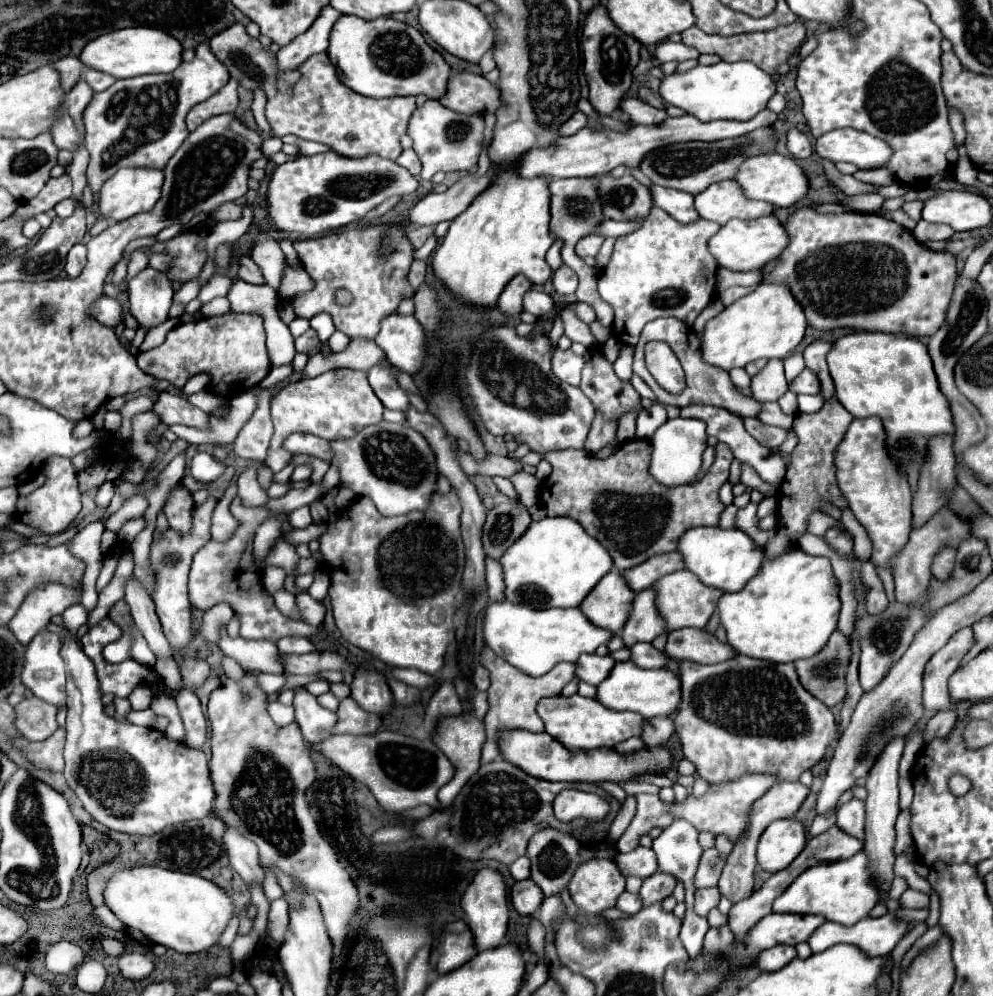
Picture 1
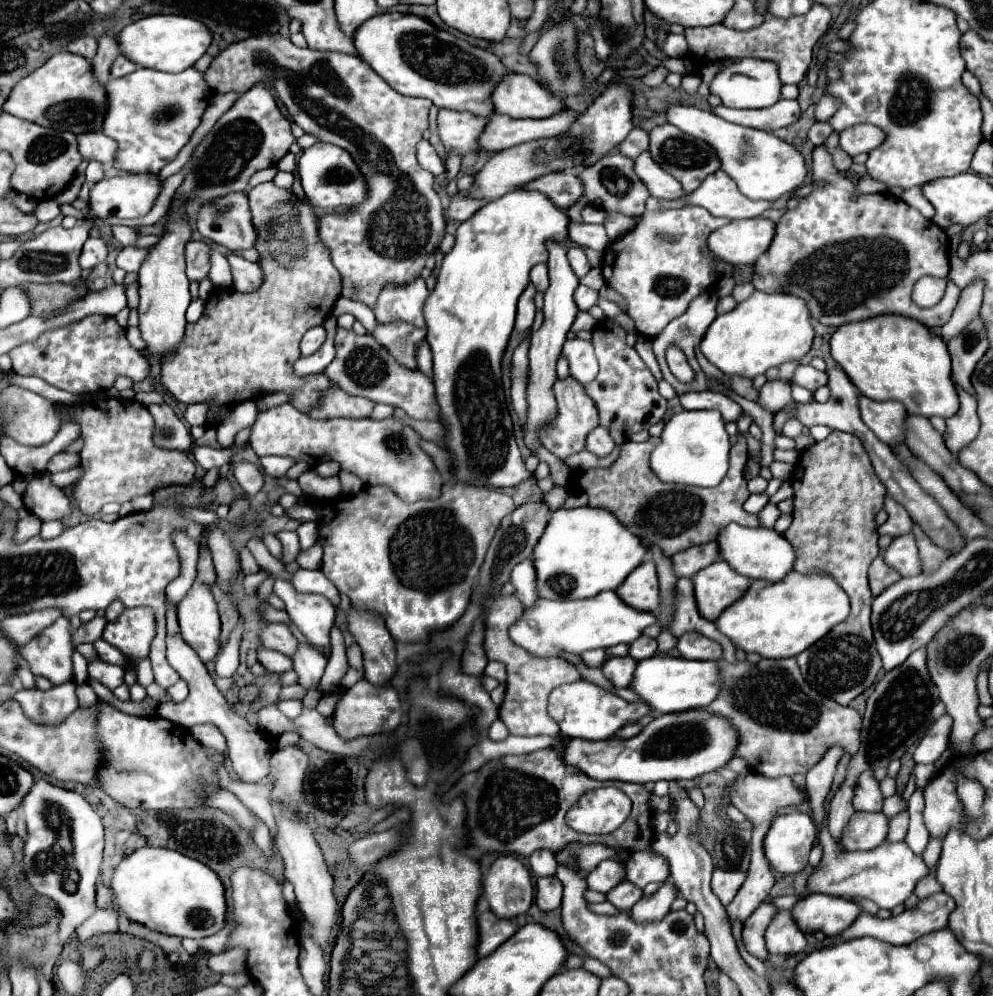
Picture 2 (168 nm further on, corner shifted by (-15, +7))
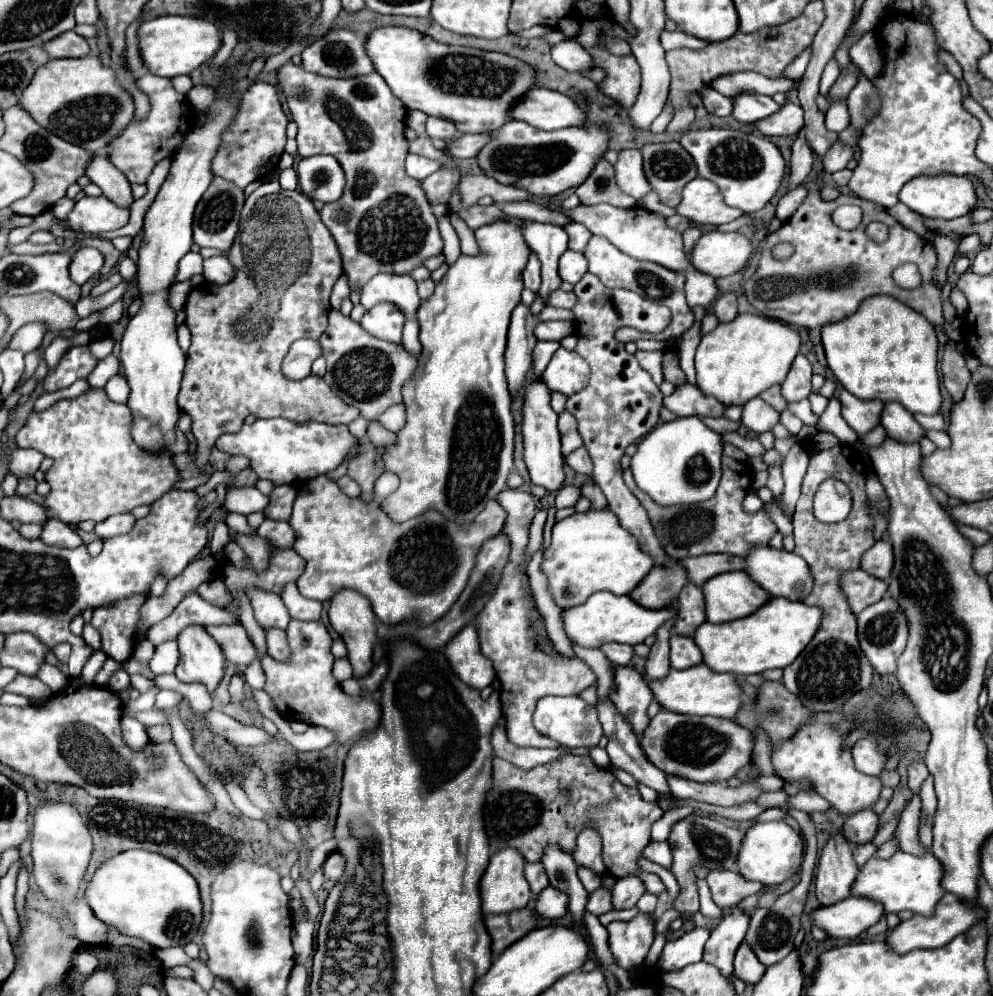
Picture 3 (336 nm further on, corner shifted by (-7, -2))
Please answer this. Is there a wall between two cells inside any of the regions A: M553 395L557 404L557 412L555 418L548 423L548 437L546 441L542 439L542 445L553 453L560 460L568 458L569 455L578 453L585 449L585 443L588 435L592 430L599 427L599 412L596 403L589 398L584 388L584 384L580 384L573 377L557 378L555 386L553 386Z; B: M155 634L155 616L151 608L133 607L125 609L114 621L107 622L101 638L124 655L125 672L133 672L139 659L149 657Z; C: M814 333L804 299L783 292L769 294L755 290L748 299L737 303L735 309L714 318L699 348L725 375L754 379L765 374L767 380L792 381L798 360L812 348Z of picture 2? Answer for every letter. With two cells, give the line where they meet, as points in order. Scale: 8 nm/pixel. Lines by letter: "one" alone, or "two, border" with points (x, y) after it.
A: one
B: one
C: two, border (797, 361), (782, 362), (777, 366), (772, 366), (765, 373)

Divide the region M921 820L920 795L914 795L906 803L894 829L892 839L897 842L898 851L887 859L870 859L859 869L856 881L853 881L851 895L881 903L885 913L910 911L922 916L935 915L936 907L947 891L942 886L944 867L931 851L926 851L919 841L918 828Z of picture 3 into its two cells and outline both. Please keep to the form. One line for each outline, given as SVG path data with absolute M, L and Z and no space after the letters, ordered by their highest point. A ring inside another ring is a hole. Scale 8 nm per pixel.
M914 795L906 803L898 825L894 829L894 835L892 835L892 839L897 842L898 851L907 851L907 853L916 856L924 855L927 852L919 841L918 828L920 820L920 795Z
M897 851L887 859L870 859L859 869L856 881L853 881L851 895L881 903L885 913L910 911L922 916L935 915L936 907L947 891L942 886L944 867L931 851L916 856L907 851Z

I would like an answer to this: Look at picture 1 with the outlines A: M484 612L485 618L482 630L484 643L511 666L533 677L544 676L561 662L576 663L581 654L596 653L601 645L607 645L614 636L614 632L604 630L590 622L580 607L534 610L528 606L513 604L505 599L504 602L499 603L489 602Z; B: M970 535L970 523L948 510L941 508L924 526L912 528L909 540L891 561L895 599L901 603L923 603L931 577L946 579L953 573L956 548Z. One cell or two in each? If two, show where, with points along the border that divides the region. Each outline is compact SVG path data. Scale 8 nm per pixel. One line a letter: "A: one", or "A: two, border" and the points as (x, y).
A: one
B: two, border (955, 549), (952, 546), (942, 546), (935, 553), (930, 565), (930, 572), (933, 576)

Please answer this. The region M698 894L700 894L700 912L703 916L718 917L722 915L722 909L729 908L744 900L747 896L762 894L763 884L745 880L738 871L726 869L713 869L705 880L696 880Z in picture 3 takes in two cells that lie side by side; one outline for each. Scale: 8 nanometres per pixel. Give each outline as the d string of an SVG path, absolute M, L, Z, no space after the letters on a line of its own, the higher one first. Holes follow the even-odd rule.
M713 869L705 878L712 898L721 909L729 908L747 896L762 894L763 884L745 880L738 871Z
M696 880L698 894L700 894L700 912L703 916L718 917L722 915L722 909L717 906L712 898L710 887L706 880Z

